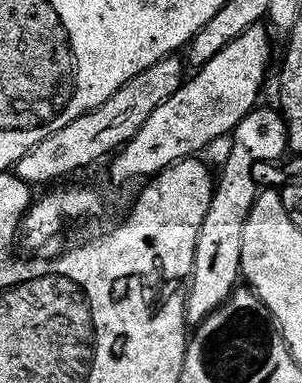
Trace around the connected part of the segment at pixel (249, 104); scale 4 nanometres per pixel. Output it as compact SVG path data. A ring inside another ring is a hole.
M257 24L246 28L242 36L230 40L222 52L214 52L214 56L193 73L196 75L185 80L170 100L162 100L162 104L146 116L146 124L142 124L134 137L115 151L111 159L113 180L147 180L167 166L199 155L199 150L215 138L231 135L237 124L257 105L256 93L264 82L264 73L272 58L271 36L267 25Z

